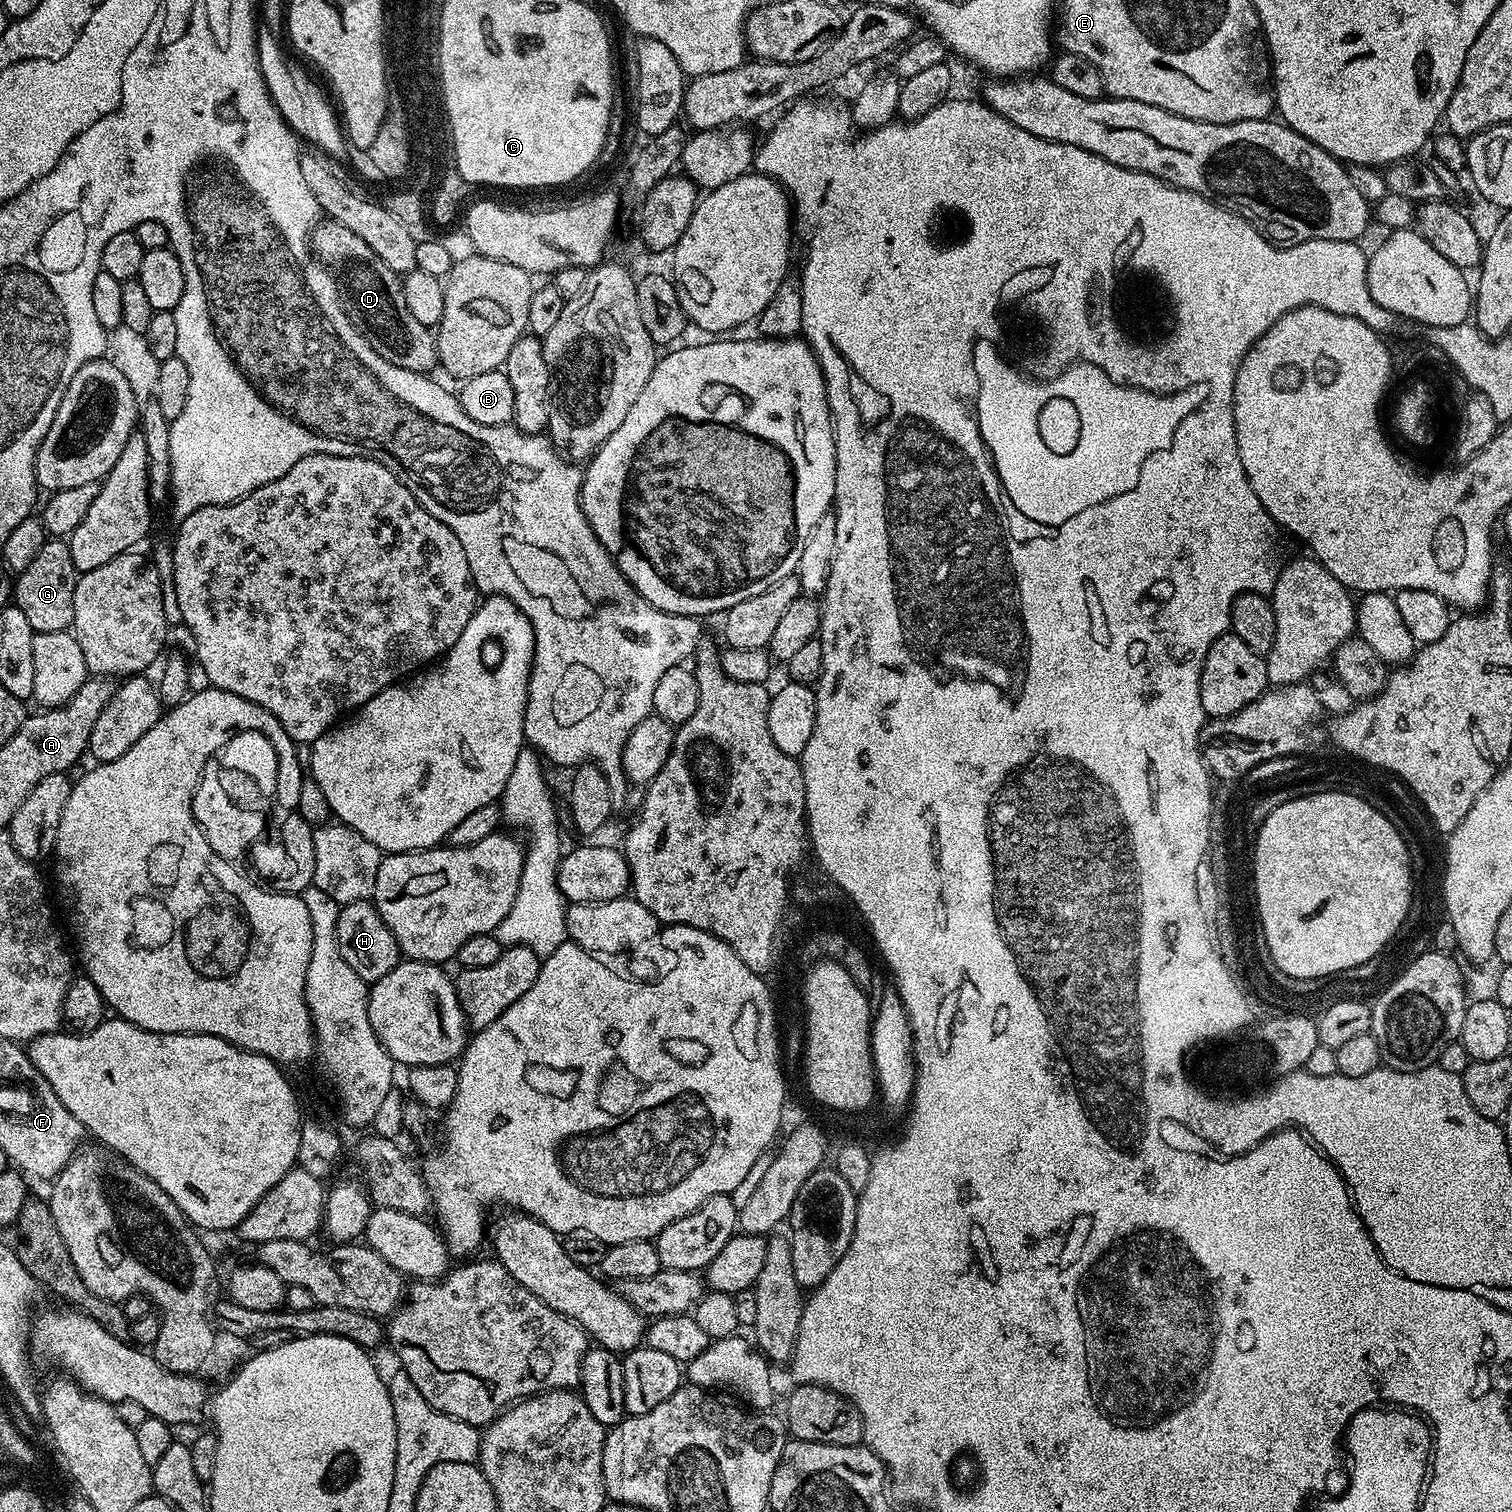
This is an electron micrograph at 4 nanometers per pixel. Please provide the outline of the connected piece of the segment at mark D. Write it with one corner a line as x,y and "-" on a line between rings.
321,219
312,230
312,251
333,276
342,293
344,313
354,322
354,326
370,342
370,346
386,362
394,366
402,366
411,372
431,373
438,364
436,355
436,338
433,329
422,326
422,322
414,319
406,307
404,285
401,277
354,230
346,230
342,222

